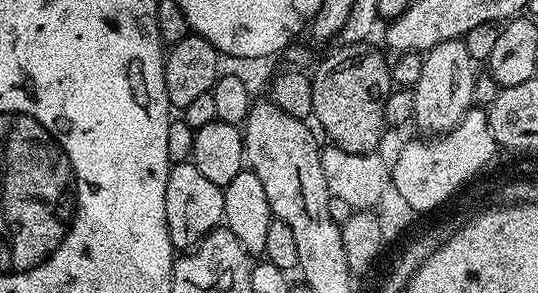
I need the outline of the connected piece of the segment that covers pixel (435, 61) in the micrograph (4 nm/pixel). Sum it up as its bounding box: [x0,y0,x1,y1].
[412,39,477,133]

